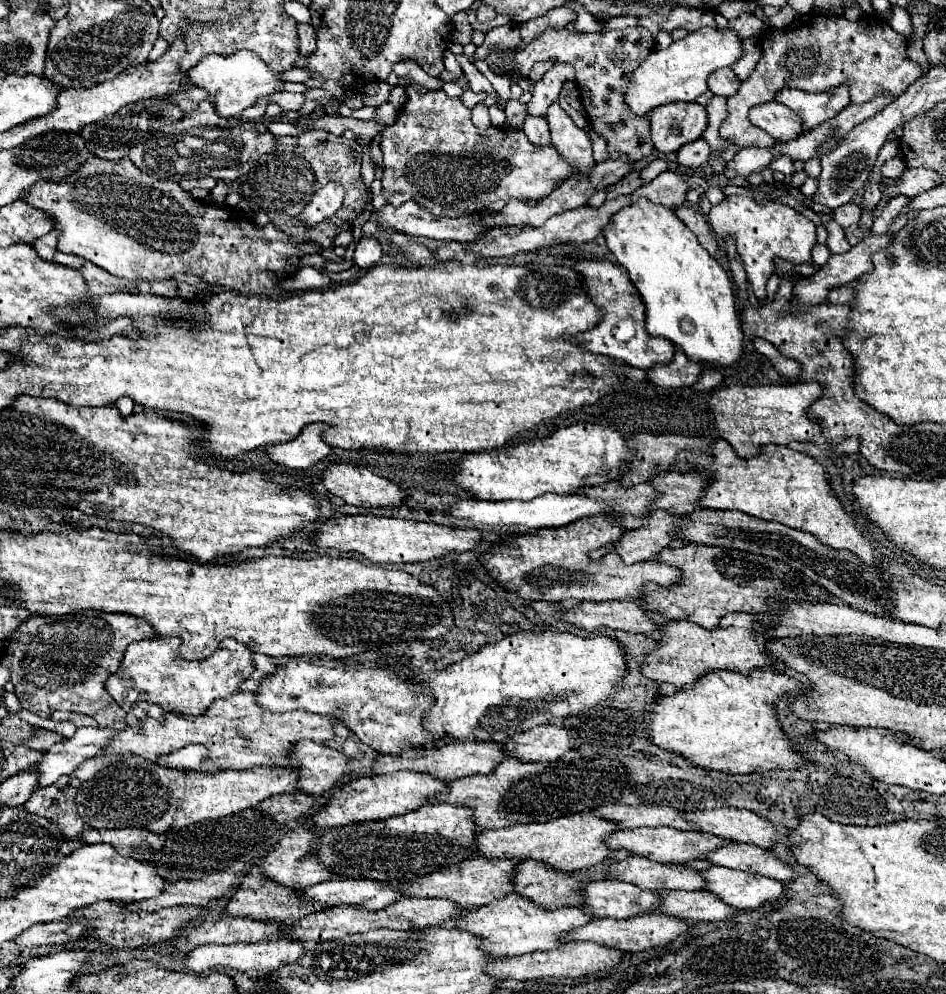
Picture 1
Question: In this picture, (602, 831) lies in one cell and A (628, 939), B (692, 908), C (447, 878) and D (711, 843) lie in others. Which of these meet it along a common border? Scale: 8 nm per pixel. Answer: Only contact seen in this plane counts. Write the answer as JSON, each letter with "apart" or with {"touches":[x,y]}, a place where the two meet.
{"A":"apart","B":"apart","C":{"touches":[500,857]},"D":{"touches":[609,837]}}

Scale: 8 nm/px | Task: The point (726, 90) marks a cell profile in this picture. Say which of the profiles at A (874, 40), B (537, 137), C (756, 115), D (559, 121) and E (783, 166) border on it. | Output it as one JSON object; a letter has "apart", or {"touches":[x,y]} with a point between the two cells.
{"A":{"touches":[736,92]},"B":"apart","C":"apart","D":"apart","E":"apart"}

